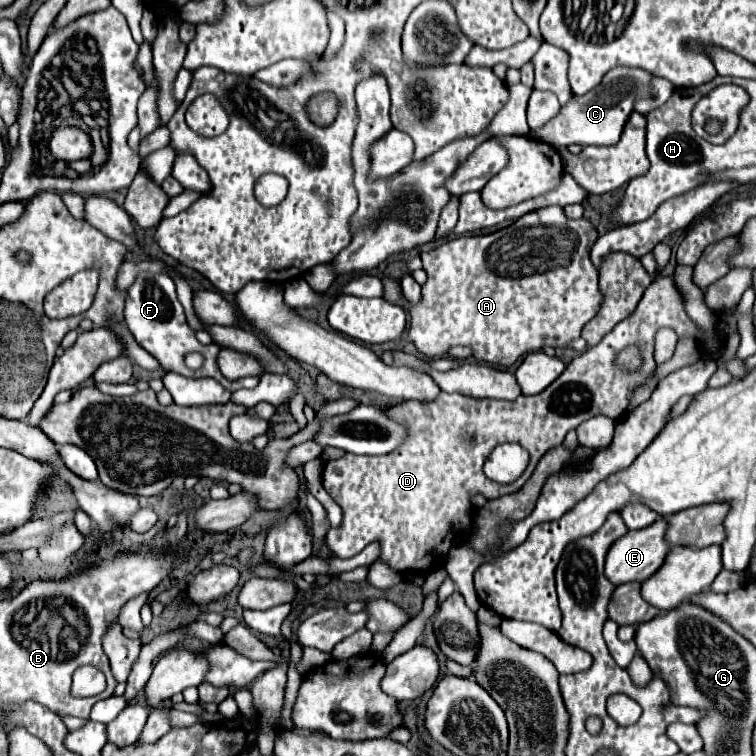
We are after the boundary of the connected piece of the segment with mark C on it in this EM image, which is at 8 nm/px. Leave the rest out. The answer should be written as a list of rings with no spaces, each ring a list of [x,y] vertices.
[[[628,66],[612,68],[596,88],[592,88],[582,96],[572,96],[568,104],[564,104],[550,122],[546,122],[538,130],[532,130],[532,136],[552,146],[570,146],[570,144],[612,146],[620,140],[622,128],[632,112],[634,100],[650,96],[648,86],[650,78],[652,76],[640,68],[628,68]]]

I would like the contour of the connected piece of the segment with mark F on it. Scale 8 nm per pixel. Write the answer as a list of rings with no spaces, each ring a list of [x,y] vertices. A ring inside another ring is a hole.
[[[140,272],[134,280],[134,284],[126,290],[126,300],[124,300],[124,322],[128,326],[128,330],[132,332],[132,336],[136,338],[136,342],[150,352],[160,366],[166,372],[176,372],[188,378],[204,378],[210,376],[214,380],[218,380],[224,388],[228,388],[230,392],[236,392],[240,388],[254,388],[260,380],[258,376],[246,376],[246,378],[238,378],[238,380],[226,380],[222,376],[222,372],[218,370],[216,364],[216,354],[218,354],[218,344],[210,344],[210,346],[202,346],[196,336],[194,330],[188,326],[186,322],[186,314],[182,304],[176,298],[176,286],[172,282],[170,276],[166,274],[152,274],[152,272]],[[190,352],[200,352],[204,356],[204,364],[198,370],[190,370],[184,362],[186,354]]]

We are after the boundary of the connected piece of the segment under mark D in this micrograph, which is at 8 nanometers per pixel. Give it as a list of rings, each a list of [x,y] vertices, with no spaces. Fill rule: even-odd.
[[[658,276],[626,320],[618,322],[596,346],[576,356],[566,370],[536,396],[518,396],[514,402],[508,402],[440,392],[434,402],[408,400],[388,406],[386,416],[392,420],[426,420],[426,424],[406,422],[408,438],[390,454],[344,454],[338,460],[326,462],[322,484],[344,512],[342,524],[330,528],[326,534],[326,544],[332,554],[338,558],[352,558],[370,542],[378,542],[378,560],[396,572],[430,572],[440,568],[454,540],[460,536],[466,538],[472,530],[472,496],[482,494],[484,498],[498,498],[518,492],[532,476],[538,460],[550,448],[560,446],[568,430],[598,414],[614,420],[624,414],[632,390],[644,384],[654,372],[654,334],[662,326],[676,330],[678,336],[700,338],[700,330],[688,318],[674,282]],[[632,344],[638,344],[642,350],[642,366],[636,372],[624,372],[616,366],[616,358]],[[502,442],[524,444],[532,456],[516,484],[494,484],[482,472],[486,456]],[[450,534],[452,544],[446,542]]]

